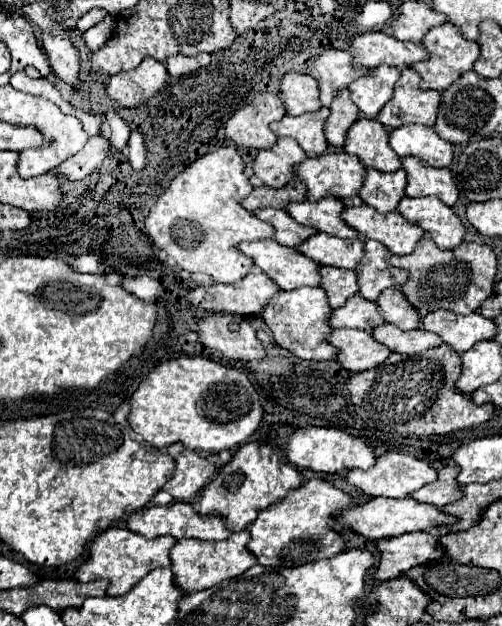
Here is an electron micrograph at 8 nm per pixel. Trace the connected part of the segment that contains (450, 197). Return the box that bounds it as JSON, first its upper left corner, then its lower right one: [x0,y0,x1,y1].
[401,156,459,206]

